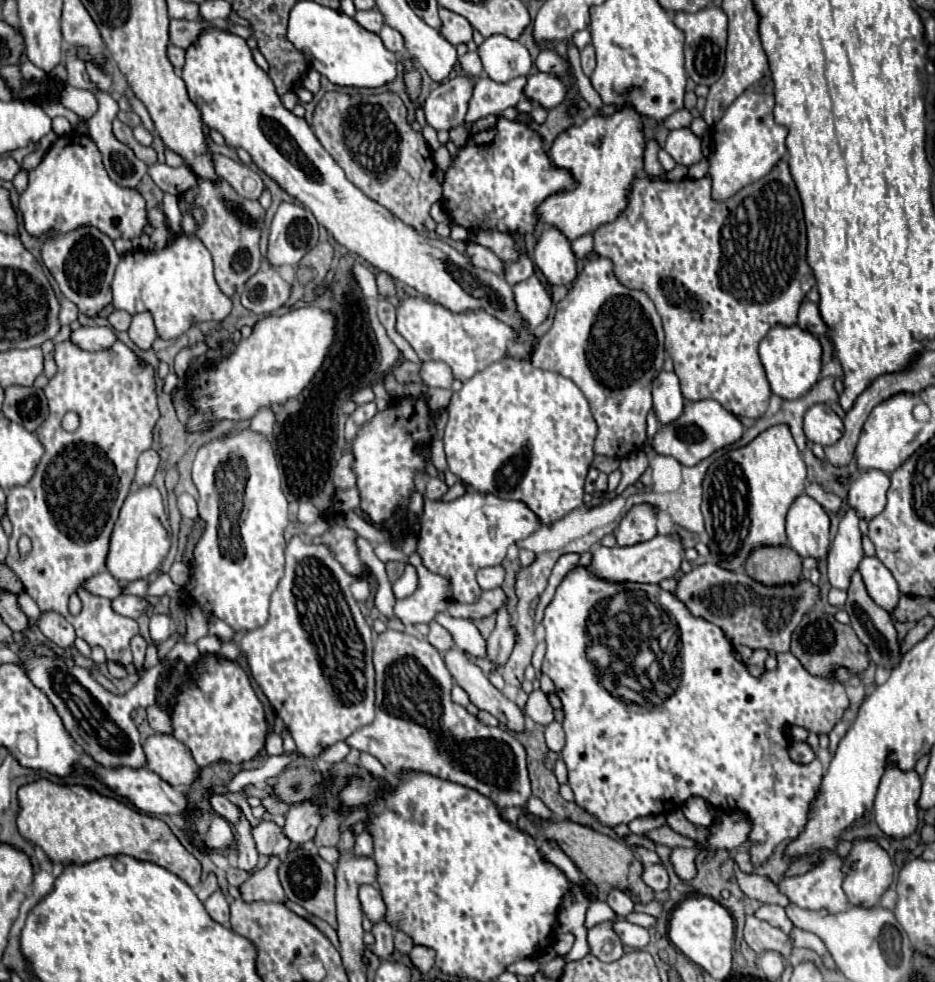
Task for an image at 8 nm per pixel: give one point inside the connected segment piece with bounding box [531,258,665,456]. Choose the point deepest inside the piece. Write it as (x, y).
(608, 339)

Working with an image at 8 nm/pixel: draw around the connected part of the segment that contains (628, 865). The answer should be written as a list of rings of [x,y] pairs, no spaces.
[[[523,812],[519,816],[517,826],[523,832],[537,838],[539,842],[547,842],[547,840],[557,842],[559,848],[575,862],[575,866],[599,888],[601,902],[607,898],[607,894],[613,888],[621,888],[623,892],[633,894],[633,900],[641,902],[641,904],[647,904],[653,900],[653,890],[649,886],[645,886],[645,882],[641,880],[641,872],[643,872],[641,862],[633,856],[633,850],[629,846],[625,846],[623,842],[613,840],[605,834],[599,834],[599,832],[591,830],[589,826],[575,824],[571,820],[559,820],[559,822],[557,820],[539,820],[537,816],[533,816],[529,812]]]

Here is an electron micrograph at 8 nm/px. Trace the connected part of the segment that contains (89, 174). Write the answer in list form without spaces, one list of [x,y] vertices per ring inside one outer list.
[[[79,132],[59,136],[43,156],[41,164],[29,172],[29,186],[19,196],[19,210],[29,236],[41,242],[51,234],[51,230],[67,234],[81,226],[95,226],[111,240],[117,240],[119,236],[131,240],[139,236],[147,224],[145,200],[141,194],[117,186],[107,176],[95,142]]]

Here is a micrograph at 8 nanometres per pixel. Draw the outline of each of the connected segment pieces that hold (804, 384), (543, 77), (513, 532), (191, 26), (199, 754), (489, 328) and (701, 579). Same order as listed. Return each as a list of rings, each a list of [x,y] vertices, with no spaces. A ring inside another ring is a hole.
[[[773,326],[759,344],[759,356],[771,386],[771,392],[783,400],[797,400],[805,396],[819,380],[821,374],[821,344],[815,336],[799,326]]]
[[[537,72],[537,74],[529,76],[527,86],[525,86],[525,96],[533,104],[537,104],[545,110],[551,110],[557,104],[561,104],[565,94],[567,94],[565,84],[557,76],[543,74],[543,72]]]
[[[467,490],[453,502],[425,502],[417,538],[417,554],[429,572],[439,574],[449,582],[451,600],[475,604],[483,594],[481,586],[477,586],[477,570],[483,566],[501,564],[507,548],[527,538],[537,528],[537,516],[523,502]]]
[[[171,20],[169,26],[169,42],[179,46],[179,48],[189,48],[197,38],[201,36],[203,30],[213,28],[215,24],[209,24],[205,20]]]
[[[203,656],[193,666],[193,678],[181,688],[173,706],[173,736],[179,738],[193,754],[197,766],[215,762],[251,760],[265,744],[267,722],[263,706],[255,696],[245,670],[217,656]]]
[[[407,294],[399,300],[395,330],[411,344],[423,362],[445,362],[453,370],[453,378],[461,382],[469,380],[491,362],[505,358],[509,342],[513,342],[517,336],[517,330],[511,330],[511,326],[505,326],[491,314],[485,314],[485,310],[467,310],[457,314],[417,294]]]
[[[707,562],[693,566],[689,574],[677,578],[677,588],[673,592],[687,610],[719,626],[733,646],[749,646],[751,650],[769,650],[769,652],[787,652],[791,634],[801,622],[803,614],[817,602],[819,590],[807,578],[797,586],[763,586],[751,580],[743,572],[727,572],[721,566]]]

